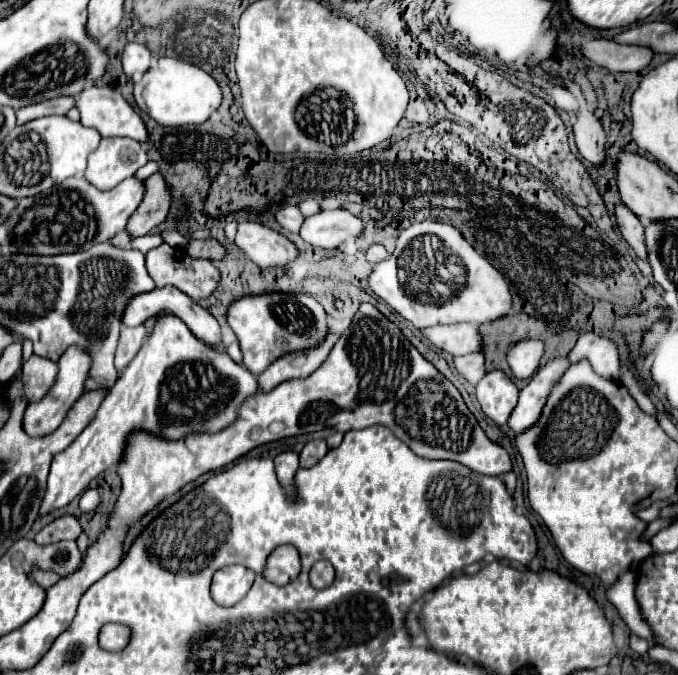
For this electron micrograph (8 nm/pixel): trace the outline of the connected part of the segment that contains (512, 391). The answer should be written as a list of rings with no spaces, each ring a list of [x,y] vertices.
[[[491,371],[477,383],[475,395],[483,413],[497,425],[503,425],[517,405],[519,389],[503,371]]]

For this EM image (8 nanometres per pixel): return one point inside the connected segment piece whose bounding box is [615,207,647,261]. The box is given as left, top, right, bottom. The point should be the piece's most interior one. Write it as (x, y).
(630, 227)

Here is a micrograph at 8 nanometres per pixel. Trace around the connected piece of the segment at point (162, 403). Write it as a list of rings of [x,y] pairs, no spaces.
[[[161,311],[151,335],[103,399],[95,419],[71,447],[53,459],[39,515],[69,505],[91,479],[117,465],[123,455],[125,437],[133,429],[153,431],[167,439],[181,439],[191,431],[213,433],[233,423],[237,407],[255,391],[257,379],[243,365],[237,365],[227,353],[205,347],[177,315]]]

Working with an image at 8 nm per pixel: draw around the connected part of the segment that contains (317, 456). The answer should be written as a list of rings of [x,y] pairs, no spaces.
[[[323,439],[309,441],[303,447],[303,451],[301,451],[301,467],[313,467],[313,465],[317,465],[325,457],[327,451],[329,451],[329,447],[327,447],[327,443]]]

